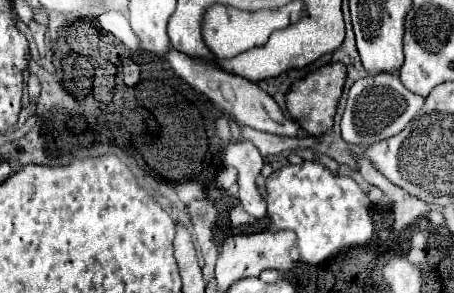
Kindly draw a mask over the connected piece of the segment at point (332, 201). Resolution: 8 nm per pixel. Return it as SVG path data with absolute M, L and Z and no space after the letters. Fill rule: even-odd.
M320 162L282 166L266 182L268 216L274 230L294 230L300 258L306 264L320 264L330 256L366 244L374 234L370 200L350 176L332 174Z

